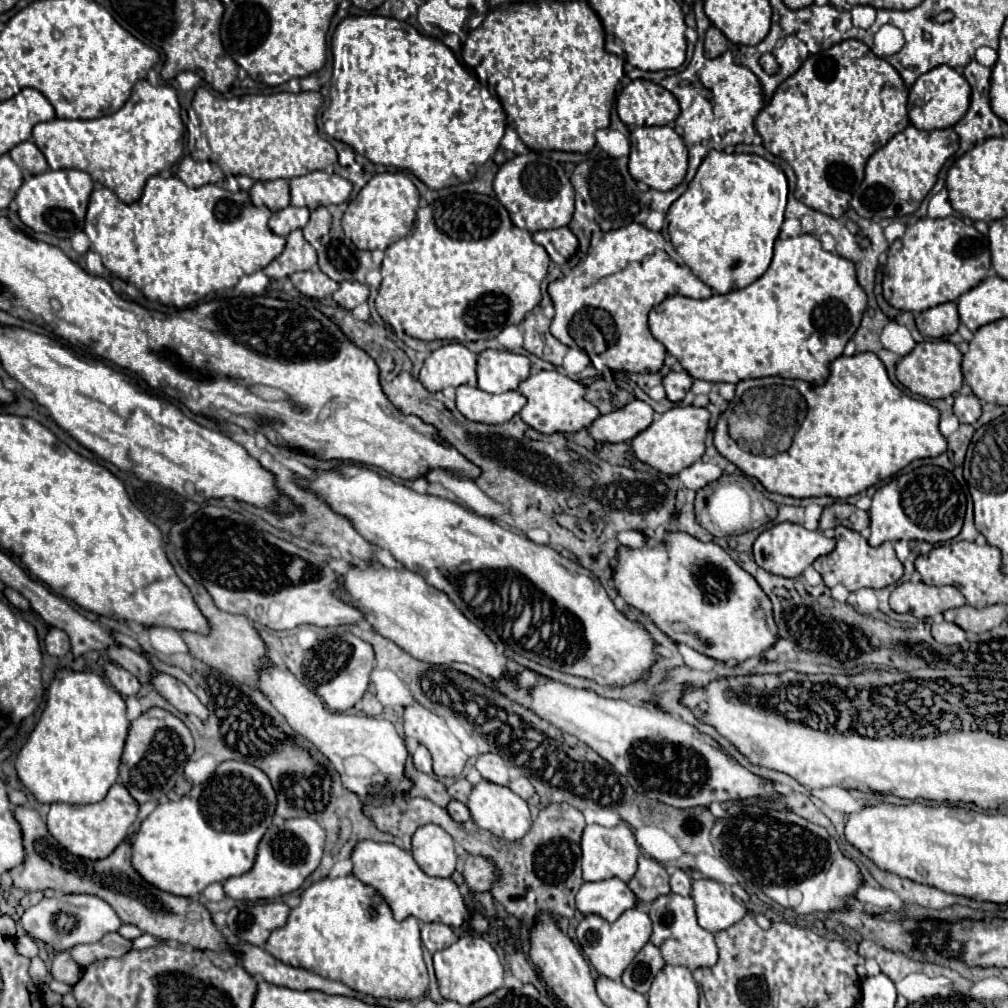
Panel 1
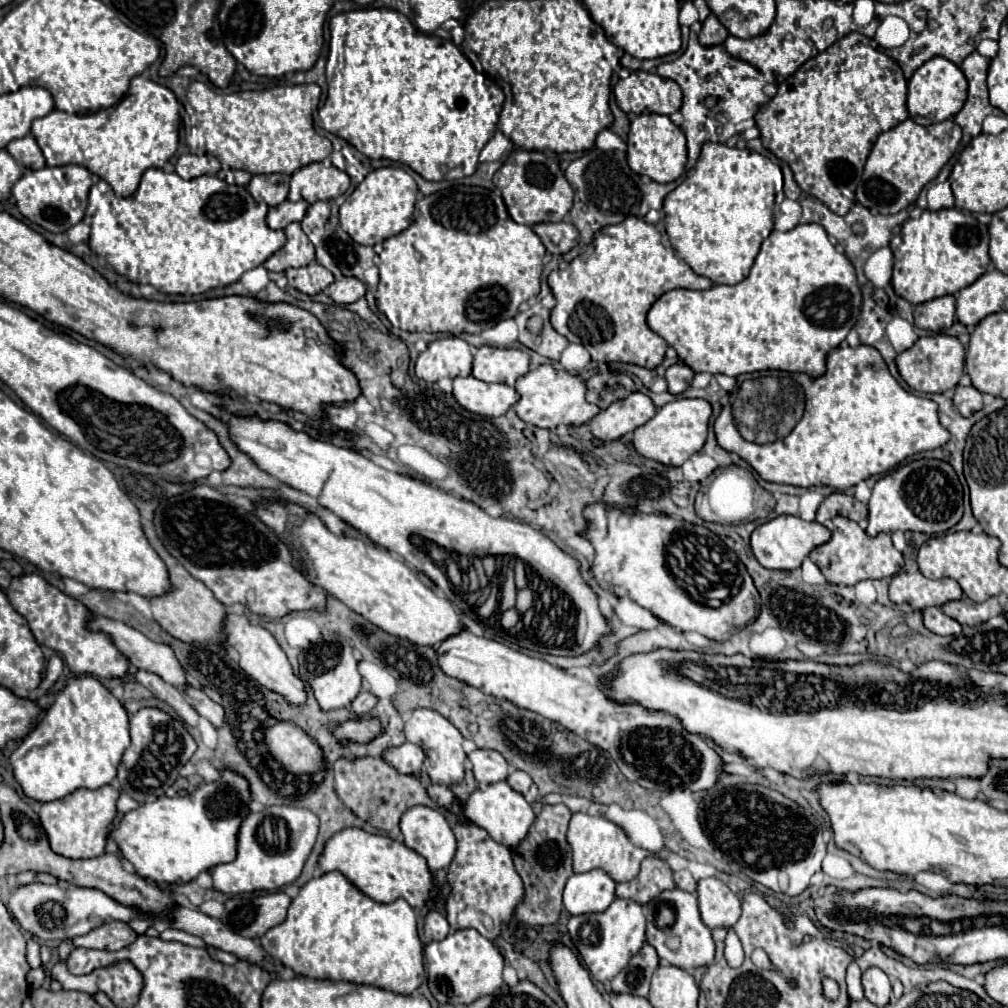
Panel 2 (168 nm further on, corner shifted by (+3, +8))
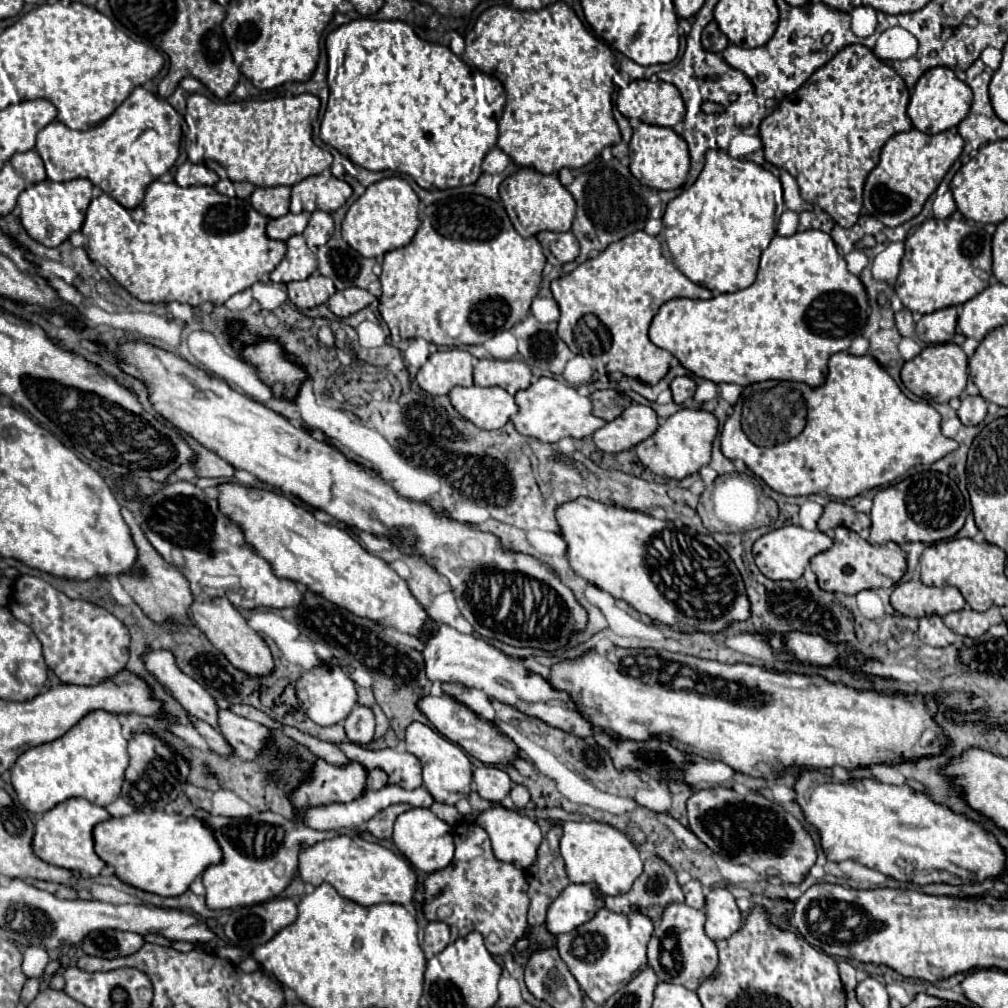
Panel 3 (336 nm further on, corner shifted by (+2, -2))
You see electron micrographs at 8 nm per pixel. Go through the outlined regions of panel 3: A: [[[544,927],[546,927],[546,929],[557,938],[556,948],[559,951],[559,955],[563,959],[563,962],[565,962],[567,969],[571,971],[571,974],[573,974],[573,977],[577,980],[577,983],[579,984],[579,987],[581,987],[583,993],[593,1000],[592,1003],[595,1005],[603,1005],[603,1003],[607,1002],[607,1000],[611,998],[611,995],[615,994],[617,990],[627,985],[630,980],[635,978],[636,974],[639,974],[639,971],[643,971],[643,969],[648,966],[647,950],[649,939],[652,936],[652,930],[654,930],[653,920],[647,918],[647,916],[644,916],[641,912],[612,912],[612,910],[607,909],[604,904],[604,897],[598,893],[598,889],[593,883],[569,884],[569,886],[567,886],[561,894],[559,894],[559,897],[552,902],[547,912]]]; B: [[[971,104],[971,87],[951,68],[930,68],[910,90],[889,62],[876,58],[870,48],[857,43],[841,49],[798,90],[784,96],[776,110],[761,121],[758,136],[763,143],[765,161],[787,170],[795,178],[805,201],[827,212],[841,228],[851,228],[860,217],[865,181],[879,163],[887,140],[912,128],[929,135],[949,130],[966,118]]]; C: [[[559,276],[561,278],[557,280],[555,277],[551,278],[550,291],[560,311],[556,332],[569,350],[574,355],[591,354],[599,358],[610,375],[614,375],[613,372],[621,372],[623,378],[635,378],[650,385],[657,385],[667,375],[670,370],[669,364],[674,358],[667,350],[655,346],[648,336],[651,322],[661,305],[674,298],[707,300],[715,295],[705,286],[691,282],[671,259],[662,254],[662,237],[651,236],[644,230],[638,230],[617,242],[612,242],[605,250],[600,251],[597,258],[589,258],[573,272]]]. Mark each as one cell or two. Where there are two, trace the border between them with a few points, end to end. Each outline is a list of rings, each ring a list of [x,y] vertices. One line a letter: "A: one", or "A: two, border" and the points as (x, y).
A: two, border (604, 907), (592, 918), (570, 931), (560, 933), (556, 937)
B: two, border (911, 90), (906, 114), (913, 127)
C: one

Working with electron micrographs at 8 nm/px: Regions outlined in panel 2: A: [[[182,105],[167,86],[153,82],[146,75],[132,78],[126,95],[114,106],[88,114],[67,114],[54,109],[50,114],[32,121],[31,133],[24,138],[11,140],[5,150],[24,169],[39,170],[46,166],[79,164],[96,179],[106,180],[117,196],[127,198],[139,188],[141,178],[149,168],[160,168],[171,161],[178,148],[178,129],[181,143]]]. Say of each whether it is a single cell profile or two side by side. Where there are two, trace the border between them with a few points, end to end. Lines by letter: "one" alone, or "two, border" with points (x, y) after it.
A: two, border (31, 132), (40, 149), (47, 165)

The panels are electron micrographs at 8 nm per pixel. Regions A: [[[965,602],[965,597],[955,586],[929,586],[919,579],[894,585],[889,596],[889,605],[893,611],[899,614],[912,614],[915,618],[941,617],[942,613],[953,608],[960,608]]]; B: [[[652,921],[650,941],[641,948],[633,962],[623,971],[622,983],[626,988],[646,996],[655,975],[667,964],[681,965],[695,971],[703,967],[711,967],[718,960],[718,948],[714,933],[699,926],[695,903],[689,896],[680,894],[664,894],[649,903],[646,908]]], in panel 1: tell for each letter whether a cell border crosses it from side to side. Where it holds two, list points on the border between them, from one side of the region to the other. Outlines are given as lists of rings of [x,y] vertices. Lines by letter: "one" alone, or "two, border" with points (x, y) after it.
A: one
B: two, border (650, 940), (659, 951), (666, 962)

